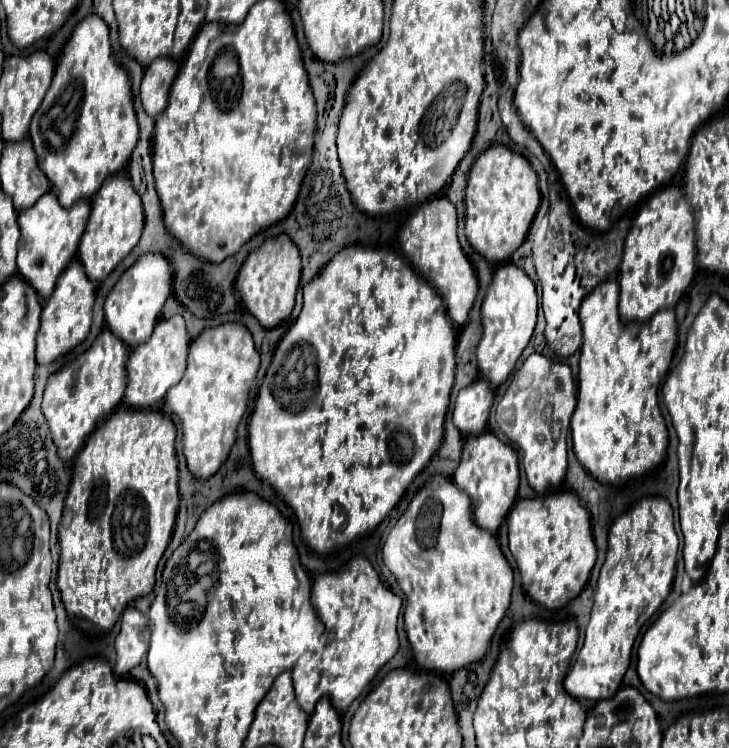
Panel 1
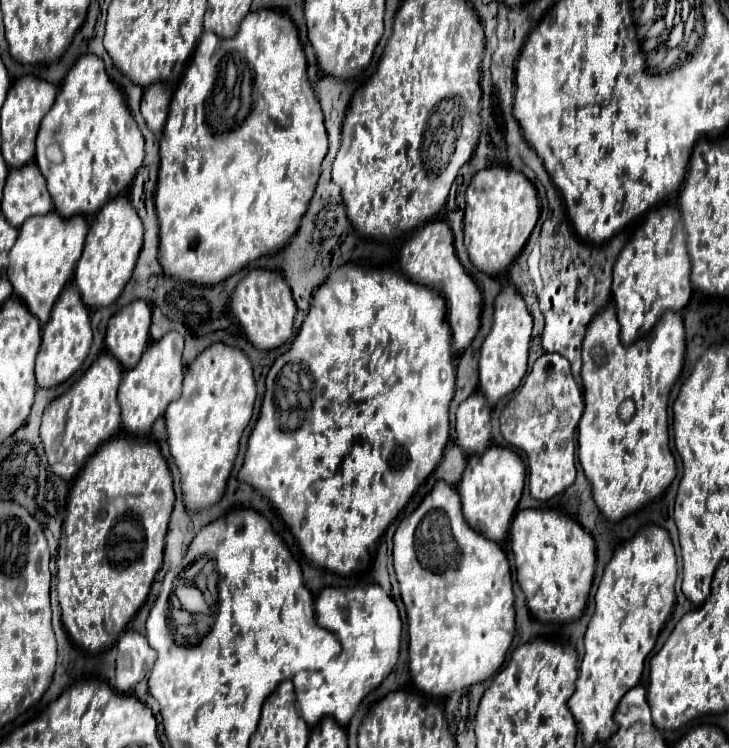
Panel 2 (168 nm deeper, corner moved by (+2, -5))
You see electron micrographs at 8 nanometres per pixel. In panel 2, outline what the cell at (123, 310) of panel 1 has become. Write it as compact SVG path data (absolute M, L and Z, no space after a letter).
M138 299L128 307L122 307L108 321L106 349L122 363L124 369L134 367L148 345L152 307Z

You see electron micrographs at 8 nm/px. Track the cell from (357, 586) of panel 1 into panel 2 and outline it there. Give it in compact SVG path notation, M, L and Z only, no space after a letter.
M378 583L355 586L338 593L335 587L323 588L314 601L314 609L320 627L338 637L342 651L326 669L300 671L294 675L292 681L296 687L298 707L308 725L316 725L324 715L332 715L336 723L344 727L360 701L382 683L398 661L402 633L400 613L390 595Z

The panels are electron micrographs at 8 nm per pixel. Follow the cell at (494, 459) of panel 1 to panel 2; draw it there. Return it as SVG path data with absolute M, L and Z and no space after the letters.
M490 445L482 455L470 455L466 469L462 473L462 481L458 485L466 523L480 535L492 541L502 541L502 537L508 535L510 519L522 497L522 489L524 489L524 463L514 451Z

